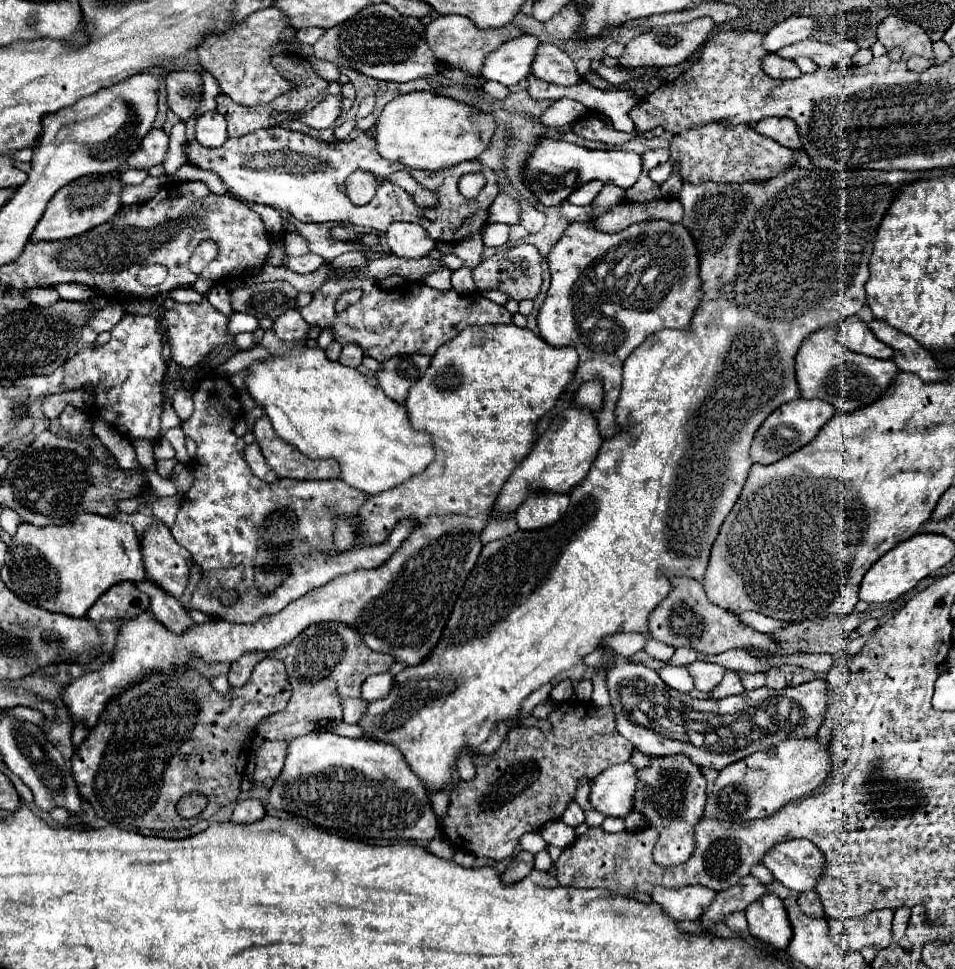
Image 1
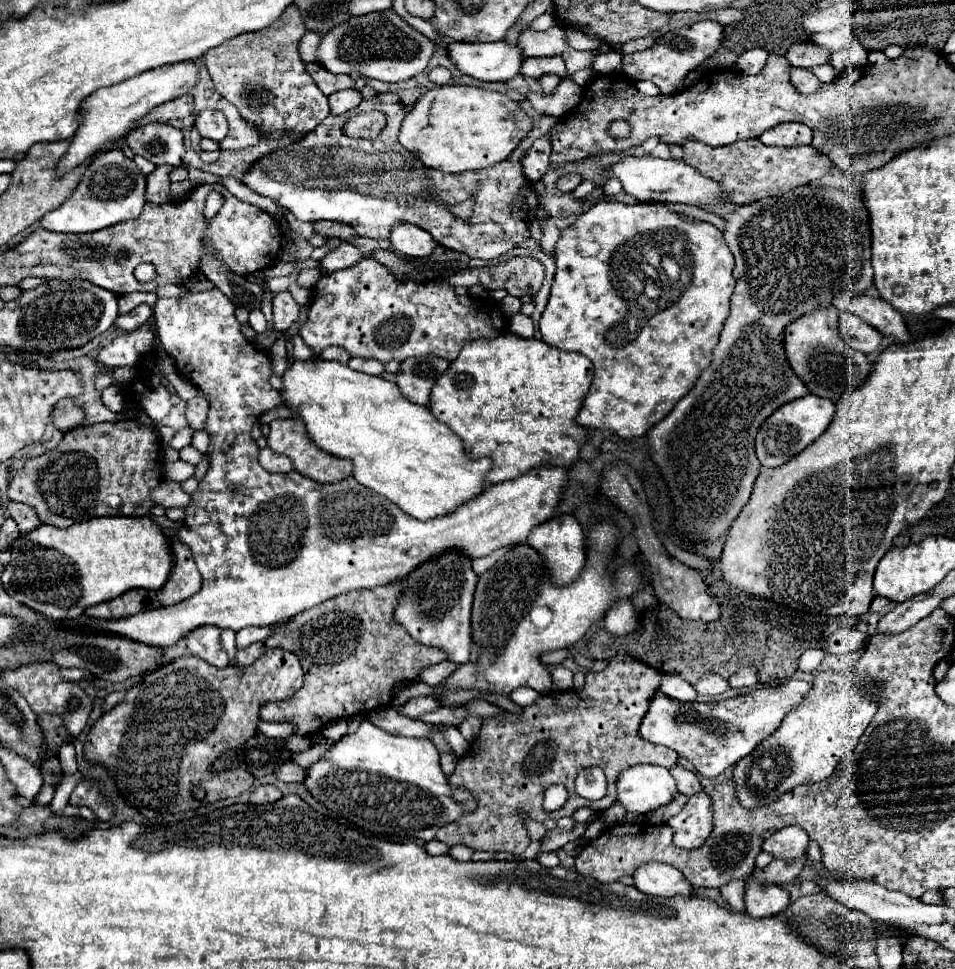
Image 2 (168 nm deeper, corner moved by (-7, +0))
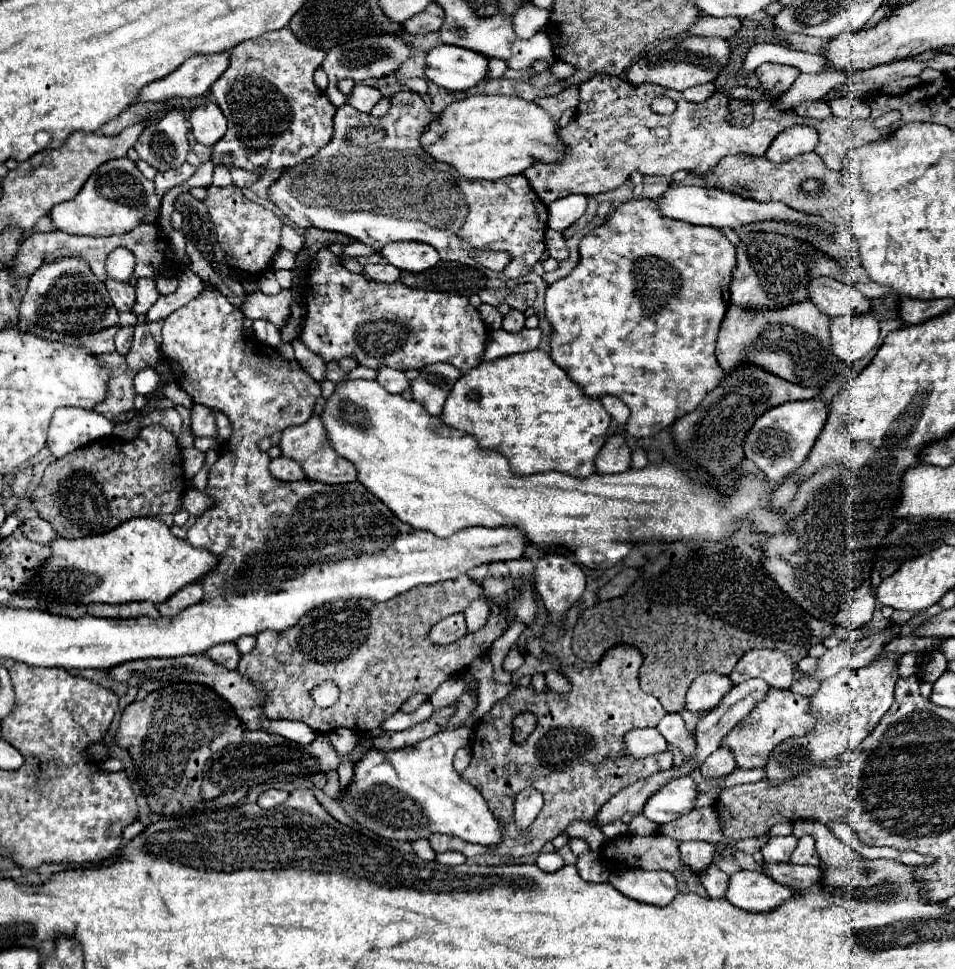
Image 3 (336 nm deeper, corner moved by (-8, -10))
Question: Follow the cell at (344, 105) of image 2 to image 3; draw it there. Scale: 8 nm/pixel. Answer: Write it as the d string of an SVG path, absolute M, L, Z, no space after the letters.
M355 84L353 92L347 96L347 104L359 112L371 112L371 108L379 102L381 92L367 84Z

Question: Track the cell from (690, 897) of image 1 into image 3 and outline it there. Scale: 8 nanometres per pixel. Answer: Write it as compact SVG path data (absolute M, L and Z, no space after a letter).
M625 870L611 874L609 882L621 894L653 906L667 906L679 894L677 878L665 870Z

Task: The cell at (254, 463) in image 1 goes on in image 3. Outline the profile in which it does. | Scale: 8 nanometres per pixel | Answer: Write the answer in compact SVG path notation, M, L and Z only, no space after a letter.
M279 456L275 460L271 460L269 464L269 472L277 478L277 480L303 480L305 474L301 470L301 466L297 466L297 462Z

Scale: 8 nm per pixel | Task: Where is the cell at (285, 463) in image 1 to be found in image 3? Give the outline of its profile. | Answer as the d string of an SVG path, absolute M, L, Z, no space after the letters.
M311 416L305 424L285 428L283 434L281 434L281 440L279 440L279 448L281 448L283 456L299 462L303 472L305 472L305 478L309 478L313 482L323 482L323 484L355 482L355 474L357 474L355 466L349 460L335 454L335 450L329 444L329 438L325 434L325 428L323 428L323 422L321 422L319 416Z

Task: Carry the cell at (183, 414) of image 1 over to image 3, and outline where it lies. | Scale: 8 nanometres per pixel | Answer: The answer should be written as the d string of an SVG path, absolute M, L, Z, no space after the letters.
M195 404L191 408L191 428L195 436L215 436L217 426L215 426L215 418L211 410L201 404Z

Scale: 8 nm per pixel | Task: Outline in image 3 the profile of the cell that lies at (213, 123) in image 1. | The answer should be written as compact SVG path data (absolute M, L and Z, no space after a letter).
M205 102L193 108L189 122L195 140L209 148L215 146L221 140L221 136L225 136L227 130L227 118L223 116L223 112L215 102Z

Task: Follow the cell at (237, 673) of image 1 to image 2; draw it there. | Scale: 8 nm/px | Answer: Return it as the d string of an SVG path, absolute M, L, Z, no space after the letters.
M394 582L372 590L352 590L348 594L336 596L316 608L310 608L308 612L296 614L292 620L276 628L276 632L272 632L266 640L260 640L244 650L238 650L236 660L240 666L250 666L256 658L262 656L262 650L276 646L298 654L300 664L304 668L304 686L296 692L296 696L284 702L282 714L284 720L292 720L298 726L300 736L320 732L330 720L352 718L358 714L368 714L378 708L386 708L390 704L390 696L396 692L396 684L416 682L424 668L434 666L446 660L448 656L442 648L422 646L414 638L410 638L410 634L394 620L394 608L404 588L406 588L404 582Z

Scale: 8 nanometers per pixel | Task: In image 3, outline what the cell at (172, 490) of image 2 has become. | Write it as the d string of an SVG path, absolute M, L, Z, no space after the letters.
M193 488L185 490L183 494L183 500L181 500L181 508L189 512L189 516L199 516L203 510L207 510L213 502L203 494L203 492L197 492Z

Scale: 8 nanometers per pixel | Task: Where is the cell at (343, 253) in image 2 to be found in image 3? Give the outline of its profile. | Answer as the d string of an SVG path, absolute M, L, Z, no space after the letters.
M365 264L361 274L375 282L397 282L399 280L399 270L391 264Z

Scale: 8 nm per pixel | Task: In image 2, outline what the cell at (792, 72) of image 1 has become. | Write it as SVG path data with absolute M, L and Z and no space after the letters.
M792 68L790 78L792 78L792 84L796 86L796 90L800 94L818 92L822 86L822 82L812 74L812 70L806 70L806 68Z

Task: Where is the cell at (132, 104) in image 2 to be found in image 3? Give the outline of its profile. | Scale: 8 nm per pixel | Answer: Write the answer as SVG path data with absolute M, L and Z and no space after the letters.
M227 52L209 54L209 56L193 56L173 74L157 82L149 82L145 88L141 88L141 94L137 94L135 104L199 98L225 72L227 64L229 64Z

